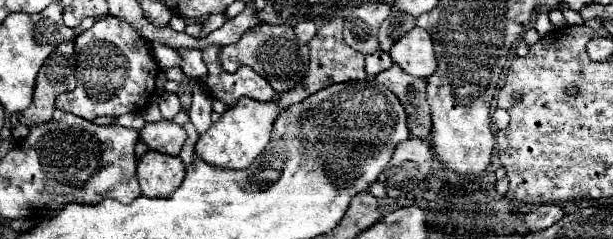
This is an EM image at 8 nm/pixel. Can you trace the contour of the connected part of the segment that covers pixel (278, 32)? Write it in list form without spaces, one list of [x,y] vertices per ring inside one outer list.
[[[257,24],[251,32],[245,32],[239,42],[223,46],[219,52],[219,64],[227,72],[235,72],[239,66],[251,66],[257,74],[263,74],[267,82],[279,92],[293,88],[307,74],[307,44],[295,38],[291,26],[271,26]]]

